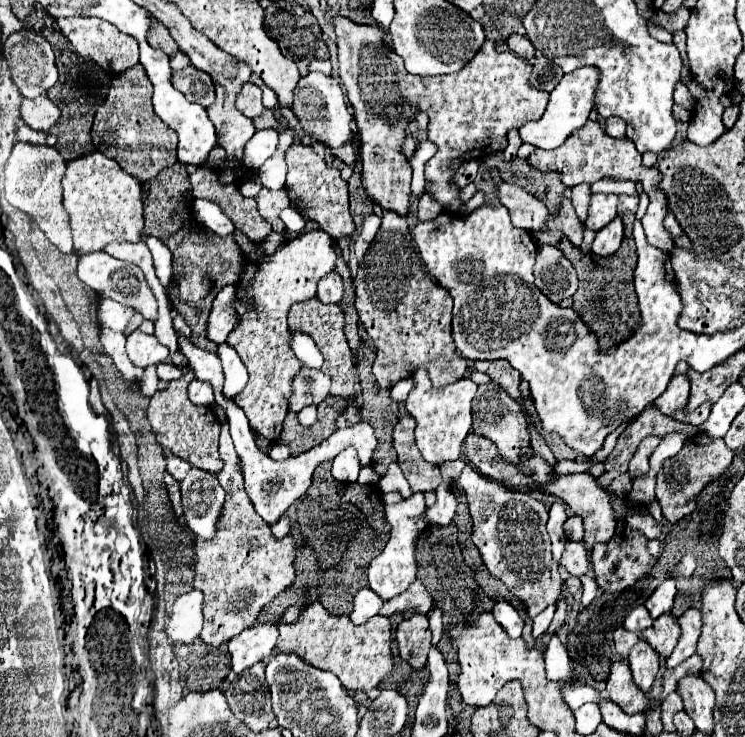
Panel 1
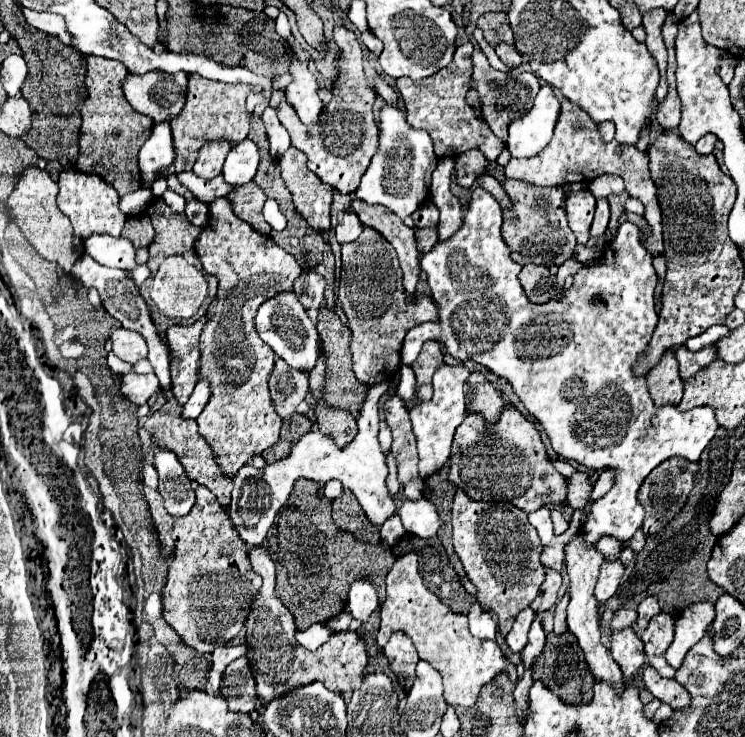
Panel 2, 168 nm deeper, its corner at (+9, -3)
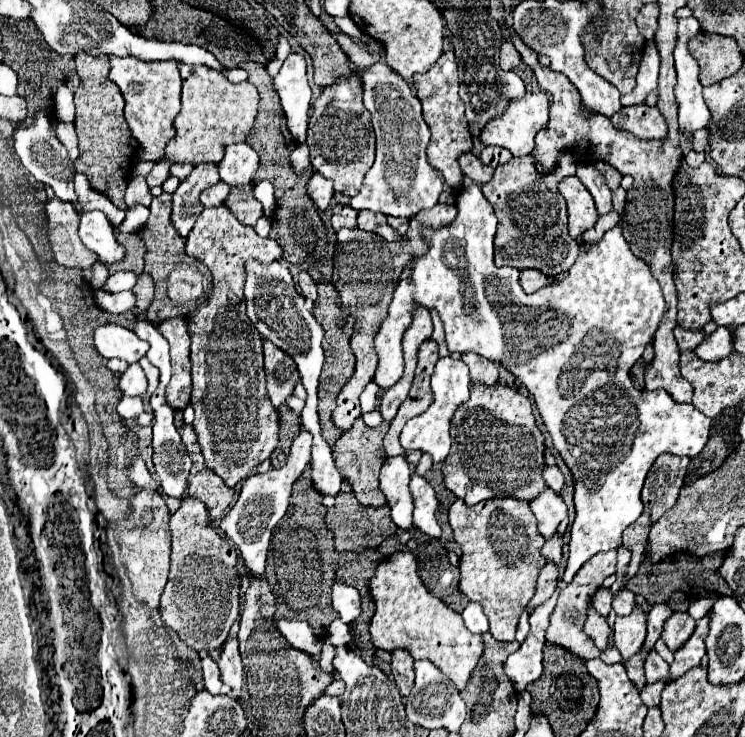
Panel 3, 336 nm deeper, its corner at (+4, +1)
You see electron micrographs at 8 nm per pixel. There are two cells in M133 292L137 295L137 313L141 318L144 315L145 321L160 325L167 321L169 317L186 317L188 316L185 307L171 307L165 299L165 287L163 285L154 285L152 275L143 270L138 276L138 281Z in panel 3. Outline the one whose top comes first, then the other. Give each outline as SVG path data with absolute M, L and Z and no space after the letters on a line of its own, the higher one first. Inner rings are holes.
M143 270L143 272L139 274L137 284L133 287L132 291L137 295L136 315L141 318L145 315L154 297L154 281L152 275L149 274L148 271Z
M154 285L154 297L146 310L144 319L145 321L160 325L163 321L167 321L169 317L186 317L188 316L185 307L171 307L165 299L165 287L163 285Z

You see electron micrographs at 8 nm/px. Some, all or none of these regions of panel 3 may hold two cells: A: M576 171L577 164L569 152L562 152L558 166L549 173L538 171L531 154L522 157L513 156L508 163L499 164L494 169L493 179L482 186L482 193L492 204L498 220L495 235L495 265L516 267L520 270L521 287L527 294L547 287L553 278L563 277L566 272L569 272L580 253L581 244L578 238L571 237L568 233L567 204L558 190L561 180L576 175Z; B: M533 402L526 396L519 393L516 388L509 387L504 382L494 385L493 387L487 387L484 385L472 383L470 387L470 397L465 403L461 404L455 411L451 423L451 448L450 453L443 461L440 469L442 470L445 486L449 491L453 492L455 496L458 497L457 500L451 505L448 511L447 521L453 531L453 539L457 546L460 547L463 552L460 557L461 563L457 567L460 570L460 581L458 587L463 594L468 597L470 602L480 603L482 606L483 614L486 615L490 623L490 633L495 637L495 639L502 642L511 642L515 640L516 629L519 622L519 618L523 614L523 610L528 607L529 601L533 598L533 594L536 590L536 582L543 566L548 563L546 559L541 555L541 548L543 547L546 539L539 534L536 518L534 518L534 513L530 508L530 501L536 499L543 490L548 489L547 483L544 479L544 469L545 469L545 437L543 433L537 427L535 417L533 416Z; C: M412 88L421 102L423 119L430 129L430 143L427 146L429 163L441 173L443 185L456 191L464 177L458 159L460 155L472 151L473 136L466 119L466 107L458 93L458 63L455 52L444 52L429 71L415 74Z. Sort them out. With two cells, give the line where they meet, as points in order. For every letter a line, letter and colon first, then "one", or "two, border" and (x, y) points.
A: two, border (520, 271), (524, 268), (538, 269), (550, 279)
B: two, border (458, 498), (470, 505), (493, 497), (513, 497), (529, 502)
C: one

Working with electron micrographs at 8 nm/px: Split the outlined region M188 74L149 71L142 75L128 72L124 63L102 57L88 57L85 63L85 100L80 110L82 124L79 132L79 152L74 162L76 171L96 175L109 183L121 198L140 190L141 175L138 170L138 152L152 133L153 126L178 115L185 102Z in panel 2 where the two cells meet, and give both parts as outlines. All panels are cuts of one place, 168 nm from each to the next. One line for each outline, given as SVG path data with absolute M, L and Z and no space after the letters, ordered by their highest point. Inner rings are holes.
M88 57L85 63L85 100L80 110L82 124L79 132L79 152L74 162L76 171L96 175L109 183L121 198L140 190L138 152L152 133L154 122L134 111L124 98L122 81L128 69L117 60Z
M155 70L142 75L128 72L128 76L125 76L122 81L121 88L124 98L132 105L134 111L150 118L156 126L178 115L178 112L184 107L187 79L188 74L184 72L166 73L162 70Z

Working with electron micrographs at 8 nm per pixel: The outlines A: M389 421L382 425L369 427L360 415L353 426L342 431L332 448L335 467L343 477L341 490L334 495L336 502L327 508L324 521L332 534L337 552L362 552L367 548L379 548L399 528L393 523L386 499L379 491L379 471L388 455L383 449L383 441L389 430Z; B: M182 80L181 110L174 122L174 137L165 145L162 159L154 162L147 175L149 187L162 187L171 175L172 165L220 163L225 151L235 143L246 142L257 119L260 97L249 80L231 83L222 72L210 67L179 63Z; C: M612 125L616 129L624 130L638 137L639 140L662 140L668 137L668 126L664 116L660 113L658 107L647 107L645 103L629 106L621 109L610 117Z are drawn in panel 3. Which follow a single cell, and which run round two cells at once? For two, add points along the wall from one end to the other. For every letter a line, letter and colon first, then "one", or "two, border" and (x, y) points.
A: two, border (343, 480), (345, 479), (349, 483), (354, 496), (362, 504), (372, 507), (385, 505)
B: one
C: one

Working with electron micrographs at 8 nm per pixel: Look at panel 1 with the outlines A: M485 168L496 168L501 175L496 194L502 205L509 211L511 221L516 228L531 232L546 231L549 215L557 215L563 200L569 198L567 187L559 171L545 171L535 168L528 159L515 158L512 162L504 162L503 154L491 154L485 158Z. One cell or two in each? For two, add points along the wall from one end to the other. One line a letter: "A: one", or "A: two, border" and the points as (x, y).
A: two, border (502, 181), (519, 185), (540, 199), (546, 205), (547, 211), (550, 214)

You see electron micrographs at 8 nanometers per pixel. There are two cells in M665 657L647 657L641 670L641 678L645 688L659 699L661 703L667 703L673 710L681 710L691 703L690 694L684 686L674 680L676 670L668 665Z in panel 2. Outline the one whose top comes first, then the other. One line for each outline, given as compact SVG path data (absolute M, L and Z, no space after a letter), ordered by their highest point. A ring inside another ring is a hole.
M652 656L647 657L647 664L651 665L655 671L657 671L662 677L673 678L676 670L668 665L665 657Z
M644 662L640 674L645 688L654 698L661 703L667 703L673 710L681 710L691 703L690 694L684 686L680 686L674 678L662 677L647 662Z

